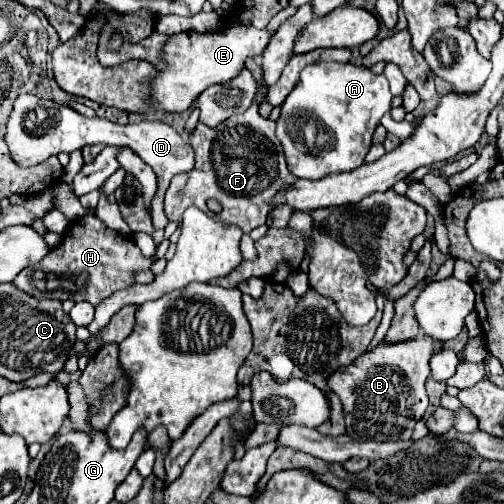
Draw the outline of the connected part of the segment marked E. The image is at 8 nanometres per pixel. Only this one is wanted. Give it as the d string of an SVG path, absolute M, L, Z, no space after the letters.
M238 26L238 28L231 28L230 30L217 30L206 32L206 34L198 34L198 32L180 32L174 34L168 44L164 46L166 52L166 62L168 68L158 70L158 76L152 84L152 104L156 110L164 110L164 112L184 112L192 106L192 102L200 96L200 92L204 92L208 86L212 84L222 84L232 80L234 76L238 76L238 72L242 72L246 66L248 58L256 58L262 56L266 44L270 42L272 32L268 32L268 28L252 28L252 26Z

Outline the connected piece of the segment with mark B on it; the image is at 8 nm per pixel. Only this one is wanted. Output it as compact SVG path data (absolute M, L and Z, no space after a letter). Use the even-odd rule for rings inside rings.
M420 336L420 340L402 340L402 344L386 344L382 340L374 350L364 352L348 364L346 368L340 368L332 376L328 376L326 384L328 388L340 398L344 406L346 416L346 434L354 440L376 440L376 442L406 442L412 436L414 424L424 416L428 408L428 396L426 396L426 378L430 376L428 360L436 350L442 350L440 340L430 340L430 336Z

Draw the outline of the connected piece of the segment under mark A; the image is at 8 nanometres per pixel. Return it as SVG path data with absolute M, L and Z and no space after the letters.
M320 62L310 64L302 70L300 82L288 94L282 104L282 114L278 118L278 138L284 146L288 168L298 178L320 180L328 174L350 172L364 162L364 156L370 150L372 134L380 126L380 120L386 112L392 110L392 92L384 74L372 74L364 66L340 64L340 62Z

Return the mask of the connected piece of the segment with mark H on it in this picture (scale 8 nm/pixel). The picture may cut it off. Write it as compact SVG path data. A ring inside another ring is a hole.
M86 214L76 220L64 234L64 240L52 248L38 264L24 268L16 278L14 286L38 300L86 300L98 306L106 296L128 288L132 272L150 268L150 260L140 254L134 240L110 230L96 214Z

